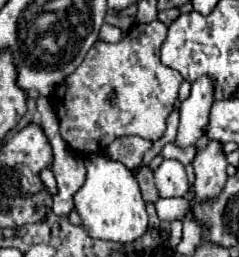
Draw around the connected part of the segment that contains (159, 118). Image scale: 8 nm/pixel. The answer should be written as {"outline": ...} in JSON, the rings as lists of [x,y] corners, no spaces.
{"outline":[[[154,20],[150,24],[138,24],[116,44],[96,42],[88,50],[84,62],[56,88],[52,102],[58,112],[62,138],[80,156],[104,154],[106,146],[120,136],[142,136],[154,142],[164,134],[166,116],[172,112],[174,100],[178,98],[178,88],[184,80],[176,70],[160,62],[160,46],[166,38],[166,32],[168,28],[160,20]]]}

